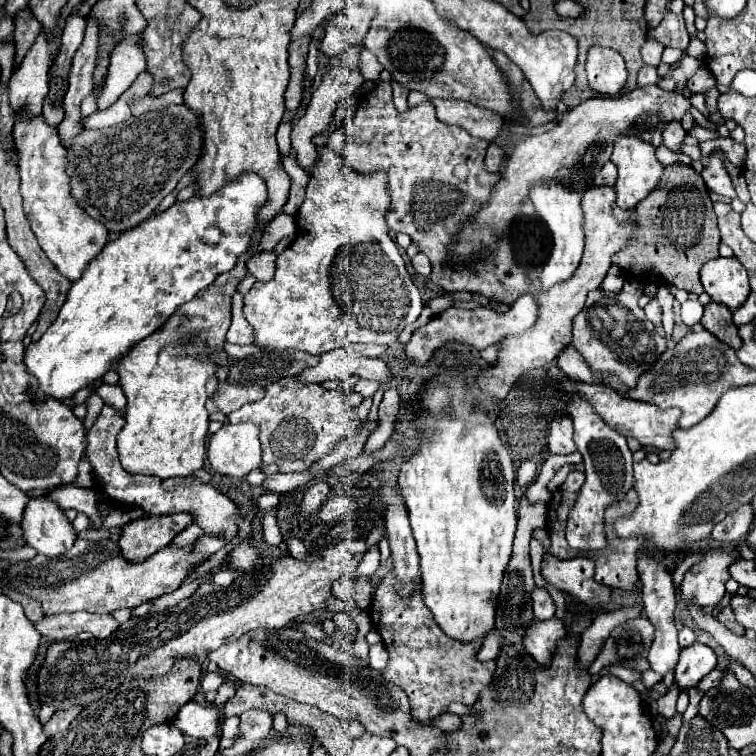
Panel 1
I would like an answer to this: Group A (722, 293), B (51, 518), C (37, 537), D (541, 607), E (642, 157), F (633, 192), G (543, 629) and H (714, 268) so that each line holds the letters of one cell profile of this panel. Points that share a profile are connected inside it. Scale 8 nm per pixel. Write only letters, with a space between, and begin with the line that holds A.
A H
B C
D
E F
G

